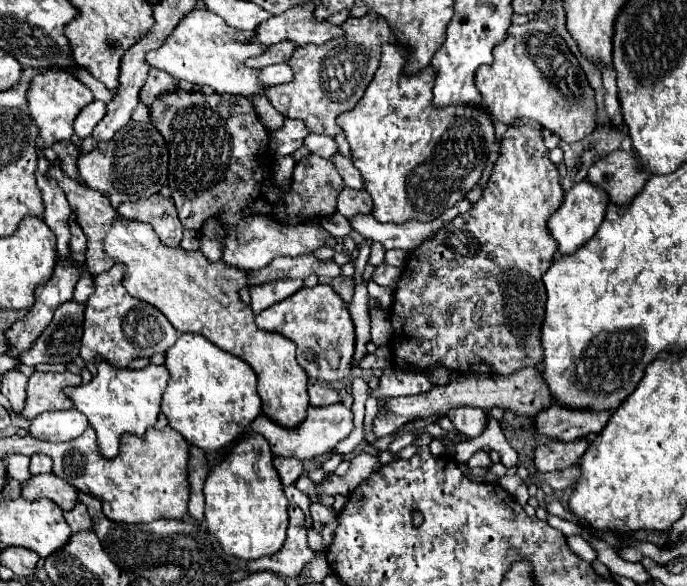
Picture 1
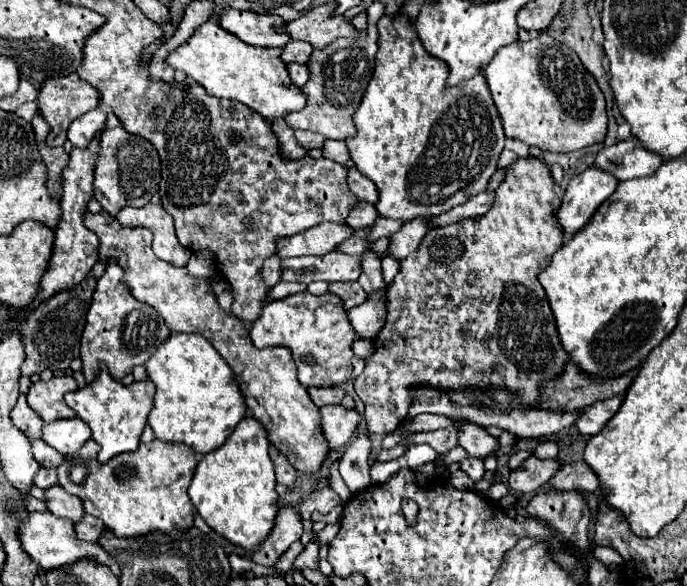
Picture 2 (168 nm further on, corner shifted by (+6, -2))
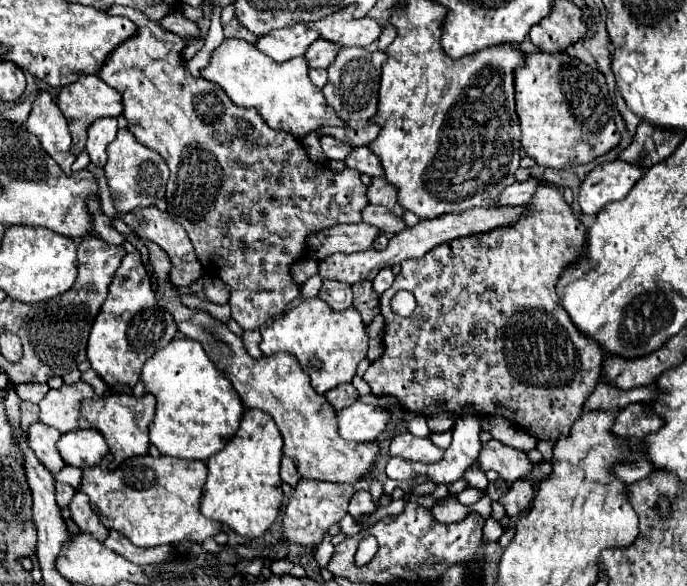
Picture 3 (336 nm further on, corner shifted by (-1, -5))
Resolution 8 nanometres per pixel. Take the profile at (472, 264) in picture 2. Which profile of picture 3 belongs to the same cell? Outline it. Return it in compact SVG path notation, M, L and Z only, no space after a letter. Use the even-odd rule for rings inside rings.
M541 182L525 208L527 210L523 212L523 216L519 216L519 220L511 226L495 228L491 232L483 232L483 234L475 234L475 236L465 236L459 240L451 240L451 242L441 244L439 248L433 248L431 252L427 252L427 256L423 256L423 260L405 260L401 264L401 274L395 278L393 286L385 294L379 296L381 314L385 316L385 336L383 336L385 352L381 358L377 358L367 368L367 372L363 376L363 380L371 386L373 396L393 396L409 412L423 414L423 416L433 416L439 412L451 412L451 414L457 412L459 414L463 408L473 408L477 414L503 416L503 418L511 420L513 424L523 426L527 432L531 432L539 440L541 438L559 440L559 438L567 436L567 430L581 414L583 402L595 390L595 386L599 382L599 370L601 370L601 362L603 362L603 352L599 352L599 346L595 344L595 340L587 340L585 336L579 336L579 330L573 328L571 318L567 316L567 312L563 310L563 306L555 294L557 278L581 252L581 246L585 242L585 228L573 216L573 210L569 208L569 204L563 200L563 196L559 194L559 190L553 184ZM399 290L409 290L417 300L417 308L413 310L413 314L409 318L401 318L391 310L389 302L391 302L393 294Z

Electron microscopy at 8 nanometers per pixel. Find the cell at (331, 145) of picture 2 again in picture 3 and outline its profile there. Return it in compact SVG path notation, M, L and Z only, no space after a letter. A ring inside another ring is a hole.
M365 146L363 148L353 148L349 152L349 156L345 158L347 168L355 168L361 174L369 174L369 176L383 176L383 168L377 160L377 156L373 152L369 152Z

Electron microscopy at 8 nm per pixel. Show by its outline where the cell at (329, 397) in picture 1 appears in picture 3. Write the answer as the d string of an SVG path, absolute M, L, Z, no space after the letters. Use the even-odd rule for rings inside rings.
M343 384L343 386L333 388L333 390L329 390L329 392L325 394L327 402L329 402L335 410L341 410L341 408L353 404L353 402L357 400L357 396L359 396L359 394L357 394L357 390L353 388L353 384Z

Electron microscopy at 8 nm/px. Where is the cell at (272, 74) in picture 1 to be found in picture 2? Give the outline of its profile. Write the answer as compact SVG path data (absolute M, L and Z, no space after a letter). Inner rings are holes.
M290 63L290 65L288 65L288 71L290 71L290 77L292 77L292 83L294 83L294 85L300 85L300 87L302 87L302 85L308 81L308 77L310 77L308 65Z

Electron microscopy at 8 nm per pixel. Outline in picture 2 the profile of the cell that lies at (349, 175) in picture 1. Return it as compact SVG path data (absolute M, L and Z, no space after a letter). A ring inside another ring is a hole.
M352 167L350 173L348 173L348 185L350 185L350 191L352 191L360 201L368 201L368 203L376 205L376 197L378 197L376 185L374 185L368 177L364 177L356 167Z

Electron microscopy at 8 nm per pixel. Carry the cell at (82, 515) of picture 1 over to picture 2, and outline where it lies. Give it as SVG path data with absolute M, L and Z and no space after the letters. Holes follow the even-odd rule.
M84 515L84 519L80 523L76 523L76 535L82 541L88 543L98 543L98 539L108 531L108 527L104 525L104 521L92 517L92 515Z

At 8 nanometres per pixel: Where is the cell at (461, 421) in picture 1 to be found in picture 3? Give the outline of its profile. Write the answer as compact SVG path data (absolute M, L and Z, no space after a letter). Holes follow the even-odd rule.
M499 440L483 442L483 448L479 452L479 466L481 470L495 470L503 480L509 482L527 478L531 472L531 462L527 454Z

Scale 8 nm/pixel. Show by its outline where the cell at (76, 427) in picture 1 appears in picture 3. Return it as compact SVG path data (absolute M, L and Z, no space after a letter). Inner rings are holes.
M85 428L63 434L57 442L57 450L67 464L89 468L95 466L109 452L109 446L95 428Z

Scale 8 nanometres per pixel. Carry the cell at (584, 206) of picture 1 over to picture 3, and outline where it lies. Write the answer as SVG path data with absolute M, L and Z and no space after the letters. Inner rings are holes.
M613 160L613 162L605 162L605 164L595 166L587 174L587 178L585 178L585 182L581 184L581 190L579 190L581 212L585 216L595 216L605 204L609 204L613 200L623 200L639 178L641 178L641 168L635 168L635 164L623 164L621 160Z

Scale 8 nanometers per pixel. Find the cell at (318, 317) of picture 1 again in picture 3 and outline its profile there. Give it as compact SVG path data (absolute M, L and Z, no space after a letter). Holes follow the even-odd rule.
M319 296L293 300L281 314L267 320L259 328L259 332L263 336L261 352L265 356L277 352L293 354L299 360L303 372L309 374L311 386L315 388L317 394L325 394L327 390L333 390L339 384L351 382L357 364L367 354L367 340L369 340L365 334L365 324L353 306L343 312L335 312Z

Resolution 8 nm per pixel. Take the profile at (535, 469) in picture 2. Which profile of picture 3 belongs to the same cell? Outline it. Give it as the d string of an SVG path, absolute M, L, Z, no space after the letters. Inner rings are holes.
M529 478L513 482L509 492L505 492L505 496L501 500L501 504L505 506L509 516L515 516L515 514L519 514L519 512L529 508L529 504L531 504L531 500L535 496L535 488L533 486L535 486L535 482L529 480Z

